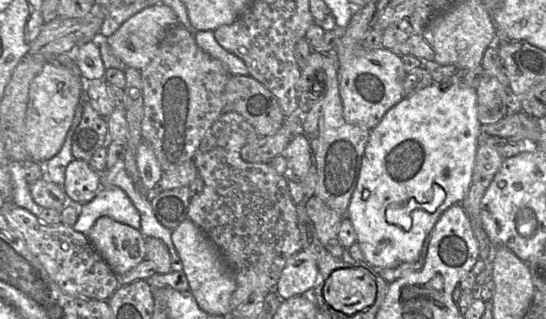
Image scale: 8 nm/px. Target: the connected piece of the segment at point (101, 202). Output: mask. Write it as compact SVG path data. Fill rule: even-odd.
M101 187L96 196L89 202L79 206L79 216L72 226L77 232L88 235L95 221L102 216L107 216L119 223L140 229L140 213L128 197L119 187Z

